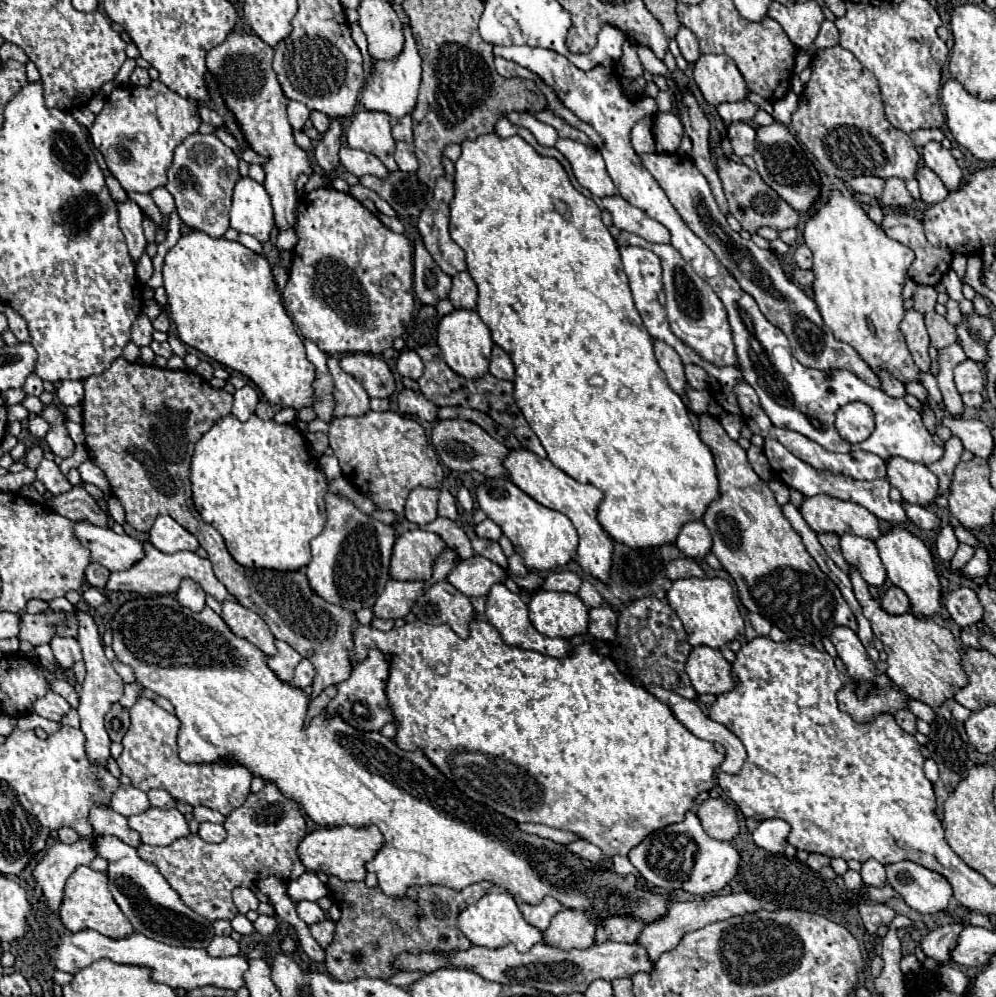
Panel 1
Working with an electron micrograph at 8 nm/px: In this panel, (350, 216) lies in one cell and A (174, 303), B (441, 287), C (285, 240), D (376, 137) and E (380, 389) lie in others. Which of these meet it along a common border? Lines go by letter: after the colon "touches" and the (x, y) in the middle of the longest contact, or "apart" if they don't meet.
A: touches (290, 317)
B: touches (413, 273)
C: touches (297, 238)
D: apart
E: touches (360, 352)

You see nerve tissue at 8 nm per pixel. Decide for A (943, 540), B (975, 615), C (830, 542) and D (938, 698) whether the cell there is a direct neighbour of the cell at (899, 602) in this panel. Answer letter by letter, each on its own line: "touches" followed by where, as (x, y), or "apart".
A: apart
B: apart
C: apart
D: touches (891, 613)

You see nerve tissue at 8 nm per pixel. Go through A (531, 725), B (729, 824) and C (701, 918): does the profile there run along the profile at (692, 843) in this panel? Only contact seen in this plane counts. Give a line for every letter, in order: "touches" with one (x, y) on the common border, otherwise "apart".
A: touches (659, 829)
B: touches (705, 831)
C: touches (709, 895)

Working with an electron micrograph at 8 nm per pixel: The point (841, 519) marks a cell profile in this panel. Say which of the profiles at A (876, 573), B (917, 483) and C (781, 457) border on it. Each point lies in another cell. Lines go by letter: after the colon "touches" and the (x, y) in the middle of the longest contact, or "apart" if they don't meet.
A: touches (859, 536)
B: apart
C: touches (845, 501)

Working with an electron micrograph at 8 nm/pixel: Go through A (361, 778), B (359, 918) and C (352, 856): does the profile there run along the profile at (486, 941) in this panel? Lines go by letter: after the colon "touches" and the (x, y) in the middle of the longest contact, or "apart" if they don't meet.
A: touches (512, 896)
B: touches (460, 912)
C: apart

